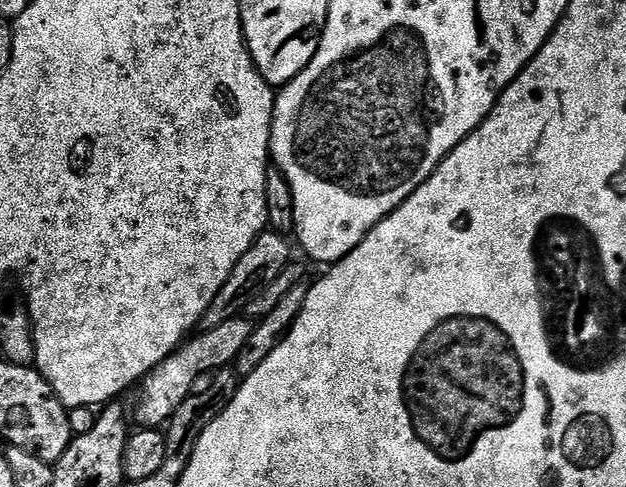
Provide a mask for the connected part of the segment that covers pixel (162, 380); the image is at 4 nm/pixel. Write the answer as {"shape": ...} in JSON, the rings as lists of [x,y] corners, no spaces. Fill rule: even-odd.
{"shape":[[[236,318],[229,322],[221,322],[221,326],[200,331],[184,340],[173,354],[166,356],[148,376],[143,377],[138,389],[140,392],[139,401],[135,404],[135,416],[133,412],[134,423],[136,420],[136,425],[145,428],[166,425],[173,413],[192,396],[193,382],[197,382],[201,374],[234,365],[241,350],[247,347],[252,327],[250,319]]]}

